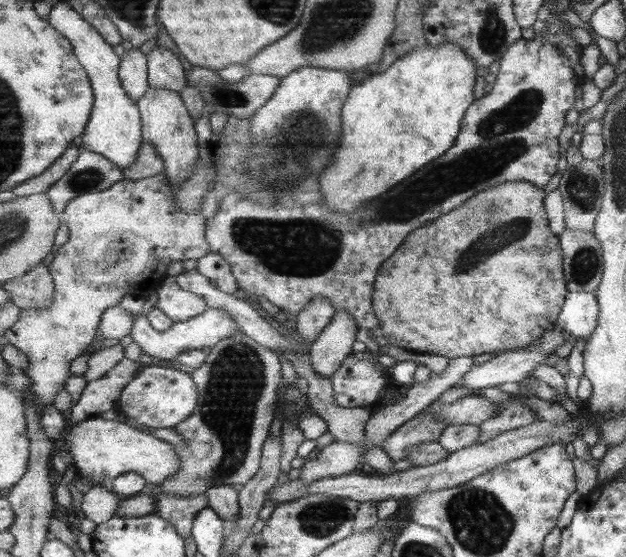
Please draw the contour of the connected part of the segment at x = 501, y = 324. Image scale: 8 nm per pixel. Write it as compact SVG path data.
M508 180L470 198L464 200L460 206L456 207L444 215L440 215L432 222L418 228L405 238L403 245L396 249L392 257L384 262L379 267L379 273L376 274L375 291L374 291L374 308L376 316L382 323L380 327L383 331L383 336L396 347L401 347L406 351L427 353L434 355L442 355L448 359L456 357L476 357L482 353L495 353L498 351L509 352L512 350L520 350L526 348L534 339L539 339L544 335L545 331L556 324L557 317L560 315L562 305L564 305L565 297L568 295L568 288L566 288L566 280L563 274L563 257L562 248L559 242L559 237L552 232L547 219L544 207L544 189L534 186L534 184L524 180Z

